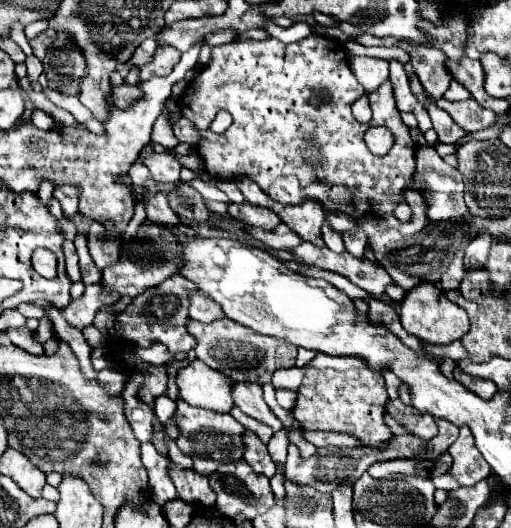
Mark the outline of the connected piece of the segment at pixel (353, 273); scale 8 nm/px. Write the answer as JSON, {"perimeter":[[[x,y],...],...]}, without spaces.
{"perimeter":[[[304,241],[296,249],[292,249],[292,255],[300,263],[316,265],[320,269],[344,275],[354,285],[362,287],[364,291],[370,291],[374,297],[382,297],[386,293],[386,287],[394,285],[392,277],[386,273],[386,269],[378,263],[372,263],[370,259],[354,257],[352,253],[334,253],[328,247],[318,247],[314,243]]]}

